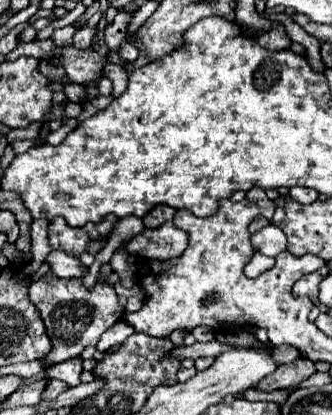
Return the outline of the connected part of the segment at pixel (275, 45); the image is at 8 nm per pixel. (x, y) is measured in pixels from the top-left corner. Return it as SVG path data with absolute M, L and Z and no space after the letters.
M271 27L269 33L257 35L255 39L261 47L265 47L269 51L283 51L283 49L289 49L289 45L291 45L291 39L285 33L285 27Z

